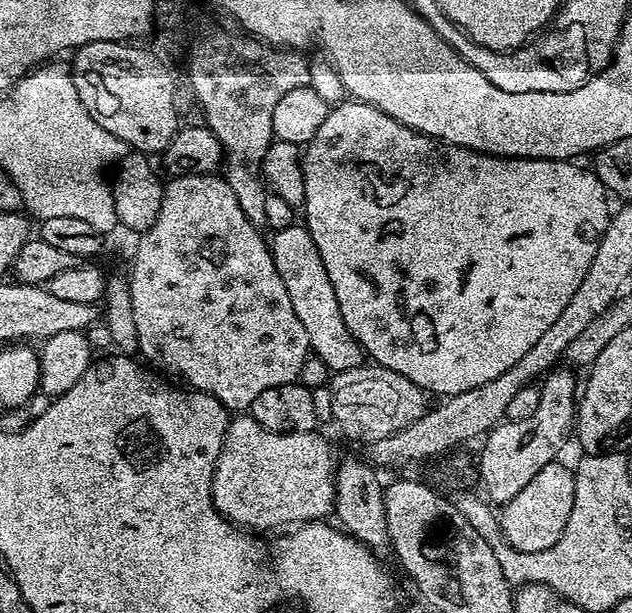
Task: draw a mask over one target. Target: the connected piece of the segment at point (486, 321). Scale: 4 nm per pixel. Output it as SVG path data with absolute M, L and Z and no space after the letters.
M348 99L345 102L345 105L340 105L337 109L335 106L329 110L322 127L318 127L314 139L308 142L303 150L302 164L306 183L306 199L302 206L302 221L307 225L310 235L314 235L314 243L318 243L318 255L326 267L326 275L330 275L330 283L334 283L334 295L338 295L338 307L342 307L342 319L346 319L346 327L350 327L350 335L354 335L354 339L358 339L365 354L375 364L382 368L389 368L398 375L404 375L406 379L410 379L410 382L423 389L428 395L433 395L433 393L451 395L470 391L474 387L482 387L482 383L490 383L490 379L498 379L498 375L502 375L502 371L510 371L510 367L514 367L514 363L518 363L518 359L522 359L522 355L526 355L526 351L530 351L530 347L534 347L534 343L538 343L538 338L547 329L554 327L554 319L558 319L558 315L562 315L566 303L570 303L570 299L574 299L574 291L578 291L578 287L582 287L582 279L586 279L586 271L590 271L590 263L594 263L594 251L598 251L598 243L608 226L610 216L608 190L597 179L591 168L583 169L582 166L576 165L580 163L573 163L571 160L547 161L541 157L491 157L489 153L479 153L473 149L463 149L457 145L446 145L443 141L435 141L433 137L427 137L406 127L394 119L390 119L390 115L386 115L381 109L375 109L361 101Z

